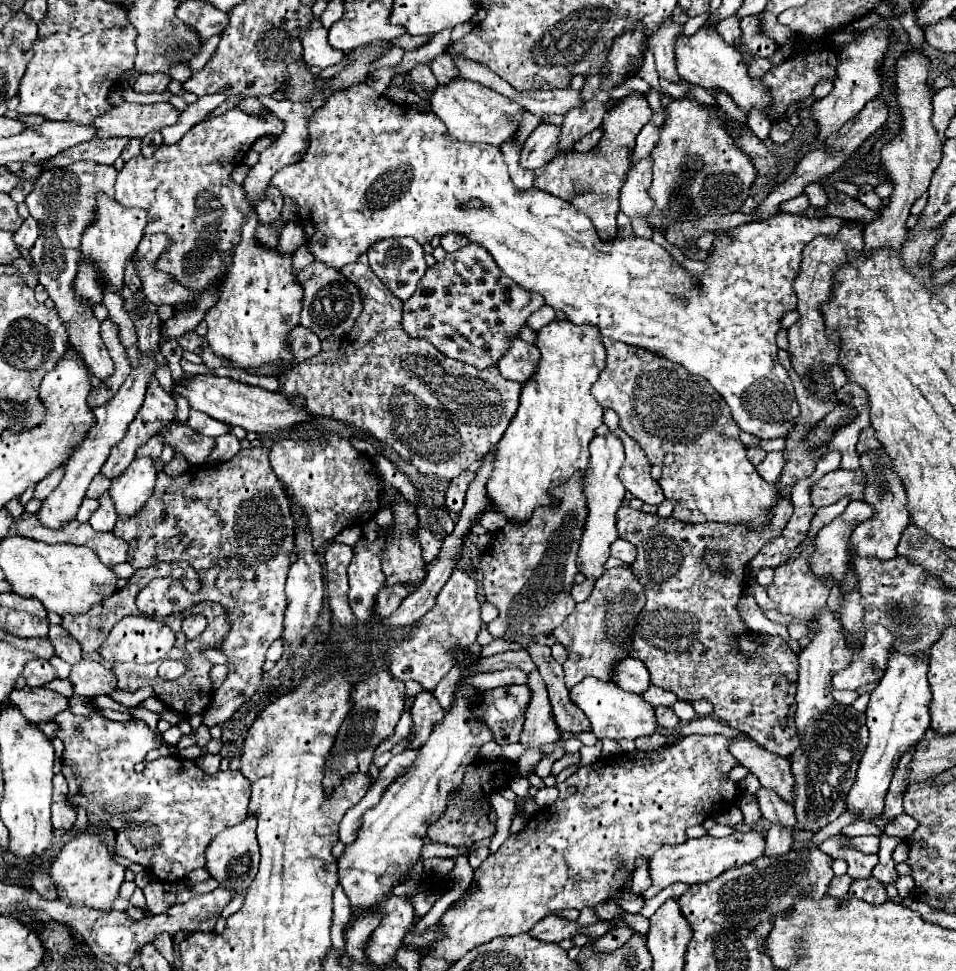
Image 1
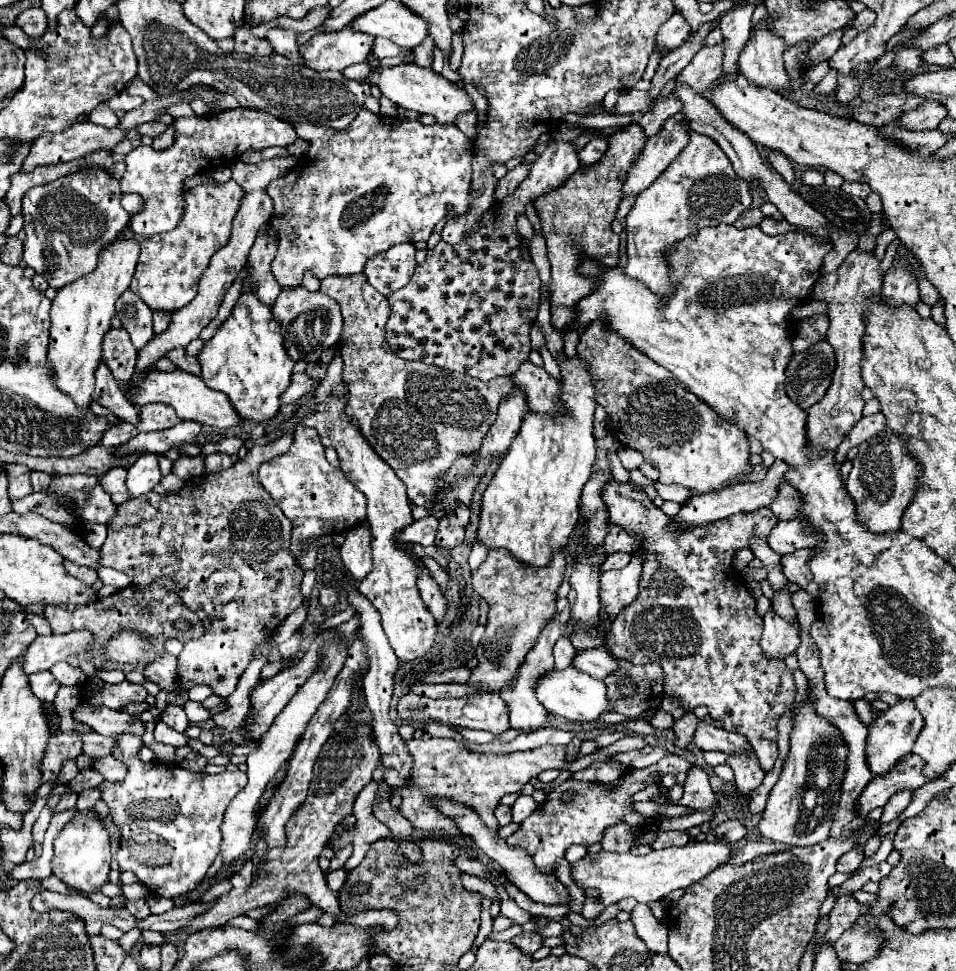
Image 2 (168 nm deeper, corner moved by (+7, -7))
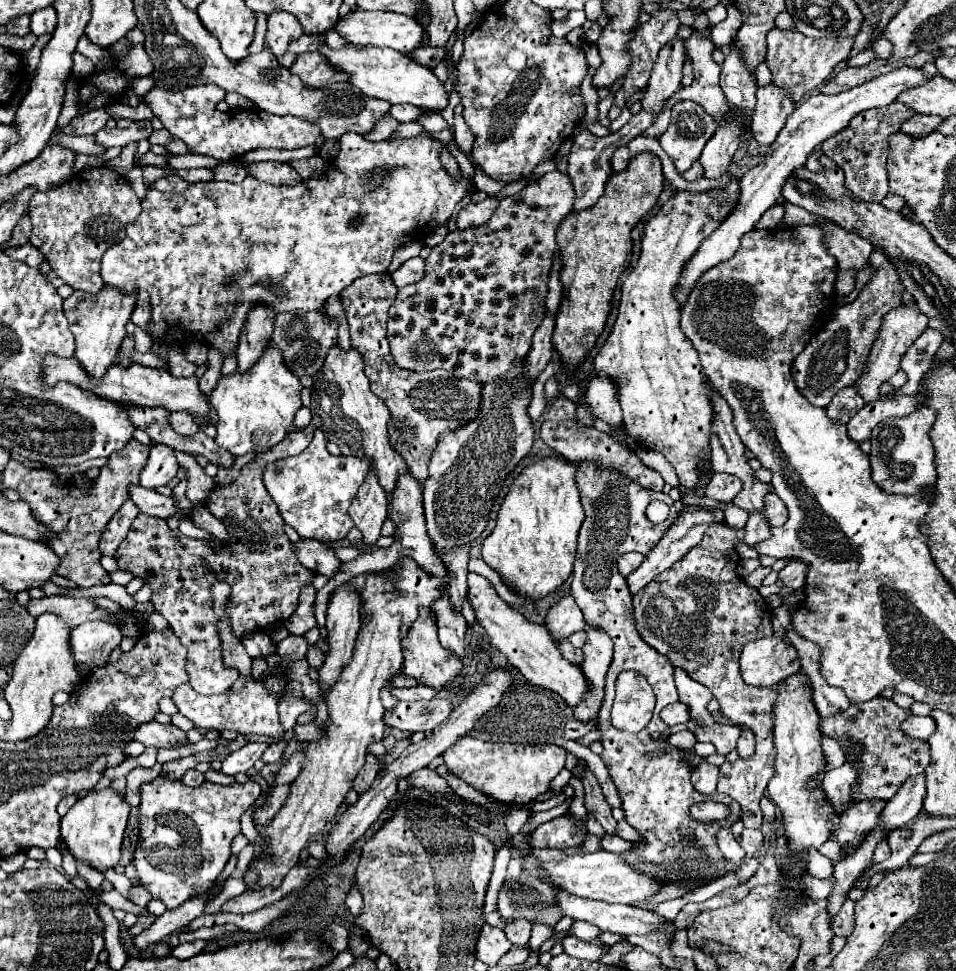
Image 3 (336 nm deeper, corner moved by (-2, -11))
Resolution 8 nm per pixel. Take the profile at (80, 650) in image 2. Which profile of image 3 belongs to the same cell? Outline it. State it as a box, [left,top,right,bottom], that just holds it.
[71,621,123,669]

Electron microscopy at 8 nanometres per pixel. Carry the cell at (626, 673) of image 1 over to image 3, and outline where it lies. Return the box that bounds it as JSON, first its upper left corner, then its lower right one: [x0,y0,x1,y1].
[557,639,583,665]

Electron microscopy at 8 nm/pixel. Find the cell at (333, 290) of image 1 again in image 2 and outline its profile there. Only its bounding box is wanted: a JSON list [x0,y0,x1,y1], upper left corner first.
[272,285,342,363]

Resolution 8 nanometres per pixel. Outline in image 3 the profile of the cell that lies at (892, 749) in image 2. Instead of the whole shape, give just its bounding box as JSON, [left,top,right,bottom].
[901,715,935,741]

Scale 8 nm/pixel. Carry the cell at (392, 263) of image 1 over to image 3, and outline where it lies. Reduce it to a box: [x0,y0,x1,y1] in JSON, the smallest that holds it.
[391,257,425,287]

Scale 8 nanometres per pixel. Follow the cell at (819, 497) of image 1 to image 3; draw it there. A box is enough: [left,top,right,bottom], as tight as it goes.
[761,493,787,527]

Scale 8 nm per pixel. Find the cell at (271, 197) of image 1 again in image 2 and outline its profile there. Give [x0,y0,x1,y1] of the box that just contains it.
[242,223,280,305]

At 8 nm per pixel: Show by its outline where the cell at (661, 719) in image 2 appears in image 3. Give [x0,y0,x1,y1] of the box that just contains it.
[659,701,689,725]

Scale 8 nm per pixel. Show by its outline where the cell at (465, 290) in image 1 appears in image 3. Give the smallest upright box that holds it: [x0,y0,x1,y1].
[387,171,575,383]

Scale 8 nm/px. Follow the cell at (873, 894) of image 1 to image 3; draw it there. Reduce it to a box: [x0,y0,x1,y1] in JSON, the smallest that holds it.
[831,899,855,937]

